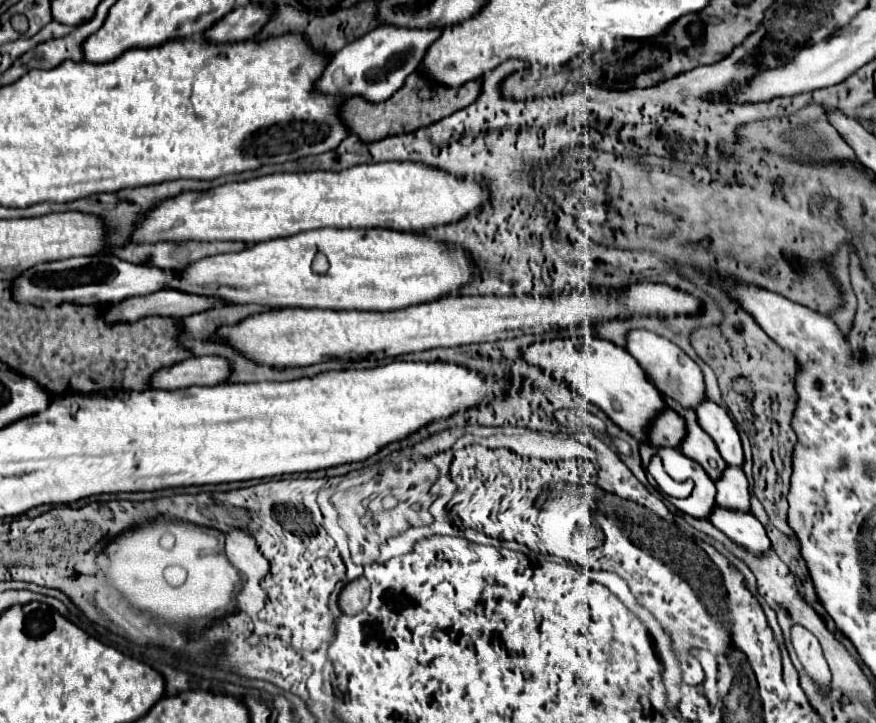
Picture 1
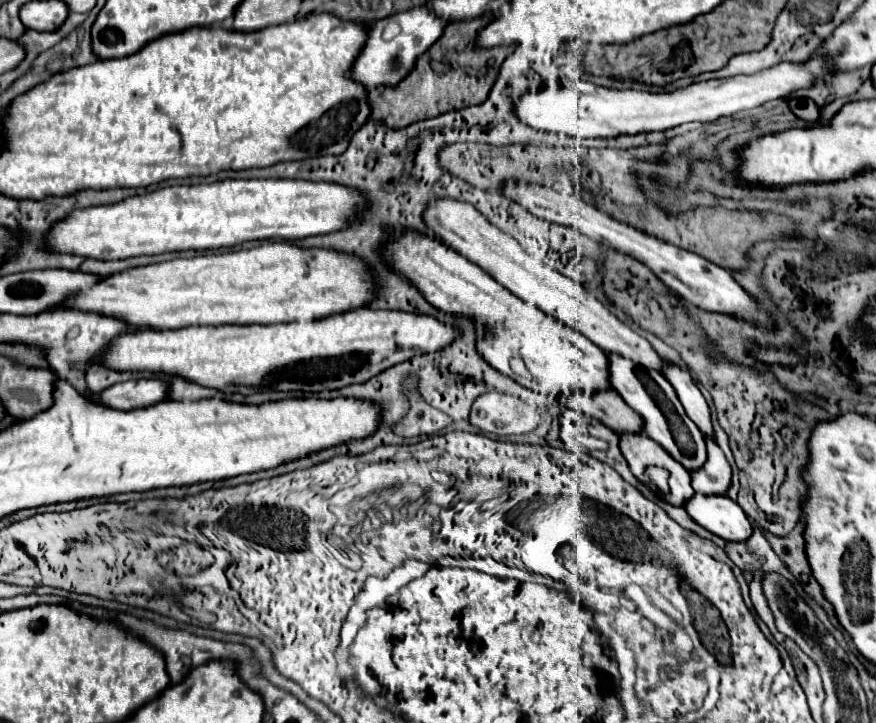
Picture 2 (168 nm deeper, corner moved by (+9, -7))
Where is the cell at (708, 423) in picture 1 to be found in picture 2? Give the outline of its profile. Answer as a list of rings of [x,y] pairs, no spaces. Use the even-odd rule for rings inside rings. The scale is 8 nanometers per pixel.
[[[666,364],[666,378],[672,372],[672,386],[676,388],[676,394],[680,396],[680,402],[684,404],[684,410],[688,412],[688,418],[692,418],[692,422],[700,428],[700,432],[706,438],[714,438],[714,428],[712,428],[712,414],[710,408],[700,392],[700,388],[694,384],[690,372],[680,370],[678,366]]]

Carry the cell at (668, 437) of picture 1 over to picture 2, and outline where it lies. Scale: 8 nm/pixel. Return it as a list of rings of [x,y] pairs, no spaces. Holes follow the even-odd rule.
[[[600,392],[600,396],[590,396],[584,408],[588,416],[598,418],[608,428],[618,434],[642,434],[644,420],[642,416],[632,410],[618,392]]]

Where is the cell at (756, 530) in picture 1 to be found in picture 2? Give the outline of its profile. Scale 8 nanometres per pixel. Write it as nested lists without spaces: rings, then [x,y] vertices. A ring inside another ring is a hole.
[[[694,494],[694,498],[684,508],[702,528],[708,528],[712,534],[724,540],[742,542],[752,536],[752,524],[748,516],[728,496]]]

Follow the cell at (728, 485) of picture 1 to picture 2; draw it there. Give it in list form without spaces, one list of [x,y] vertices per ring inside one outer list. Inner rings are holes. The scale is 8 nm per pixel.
[[[706,440],[706,444],[708,464],[700,472],[692,472],[692,488],[704,496],[724,496],[732,482],[730,464],[714,440]]]

